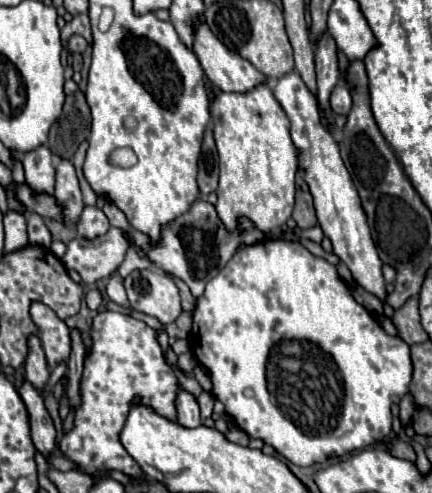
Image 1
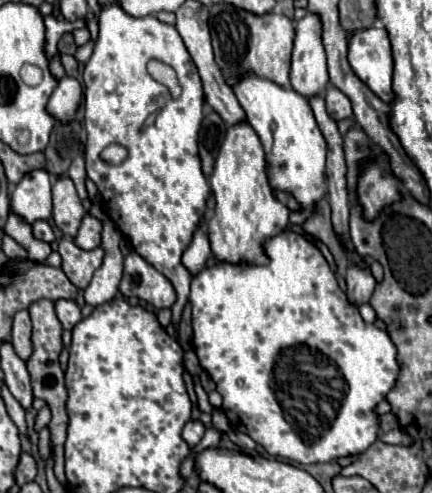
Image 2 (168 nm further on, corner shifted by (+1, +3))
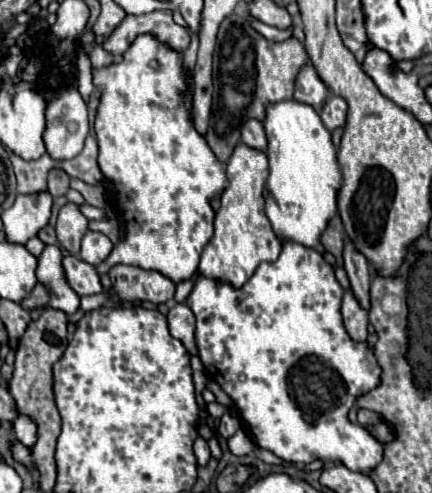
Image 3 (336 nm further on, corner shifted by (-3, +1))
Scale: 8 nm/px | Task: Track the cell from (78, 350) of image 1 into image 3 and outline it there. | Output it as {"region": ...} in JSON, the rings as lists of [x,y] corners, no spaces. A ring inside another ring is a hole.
{"region":[[[47,245],[37,257],[37,281],[49,291],[49,305],[73,315],[79,309],[79,295],[69,287],[63,273],[63,253],[57,245]]]}

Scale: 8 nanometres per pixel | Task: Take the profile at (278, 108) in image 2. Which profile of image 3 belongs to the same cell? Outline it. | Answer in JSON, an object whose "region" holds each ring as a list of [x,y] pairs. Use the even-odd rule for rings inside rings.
{"region":[[[293,99],[269,105],[263,127],[269,139],[267,157],[271,171],[267,179],[269,195],[265,197],[263,211],[281,243],[293,241],[323,251],[319,239],[331,217],[337,213],[337,187],[341,185],[341,171],[337,167],[331,133],[325,129],[313,107]]]}

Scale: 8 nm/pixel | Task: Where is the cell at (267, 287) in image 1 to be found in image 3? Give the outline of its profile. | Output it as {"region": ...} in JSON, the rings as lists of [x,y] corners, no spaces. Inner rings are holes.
{"region":[[[285,243],[279,259],[261,263],[241,291],[235,291],[227,283],[197,277],[185,303],[197,317],[195,339],[205,369],[217,375],[211,379],[233,399],[247,433],[259,447],[289,463],[311,463],[315,459],[339,461],[351,471],[369,475],[383,459],[383,445],[361,425],[349,423],[347,411],[353,407],[357,395],[377,387],[381,369],[365,343],[353,343],[345,335],[339,313],[341,299],[343,287],[321,253],[299,243]]]}

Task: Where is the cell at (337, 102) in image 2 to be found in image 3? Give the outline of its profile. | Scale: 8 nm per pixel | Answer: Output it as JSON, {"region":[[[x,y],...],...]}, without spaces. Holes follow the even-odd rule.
{"region":[[[329,95],[325,105],[323,105],[323,111],[321,111],[323,125],[329,131],[333,131],[337,127],[343,127],[345,119],[347,119],[347,103],[337,95]]]}

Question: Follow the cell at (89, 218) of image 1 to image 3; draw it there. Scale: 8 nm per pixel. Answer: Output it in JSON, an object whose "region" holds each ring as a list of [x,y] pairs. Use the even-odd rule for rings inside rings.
{"region":[[[87,231],[81,241],[79,257],[83,261],[87,261],[89,265],[99,265],[101,261],[105,261],[109,257],[111,249],[113,249],[113,243],[109,241],[107,235],[97,233],[97,231]]]}

